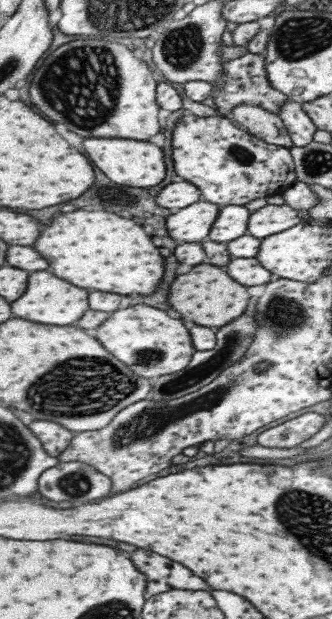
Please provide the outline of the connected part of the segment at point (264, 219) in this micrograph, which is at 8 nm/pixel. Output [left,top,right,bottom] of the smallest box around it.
[248,203,304,240]

